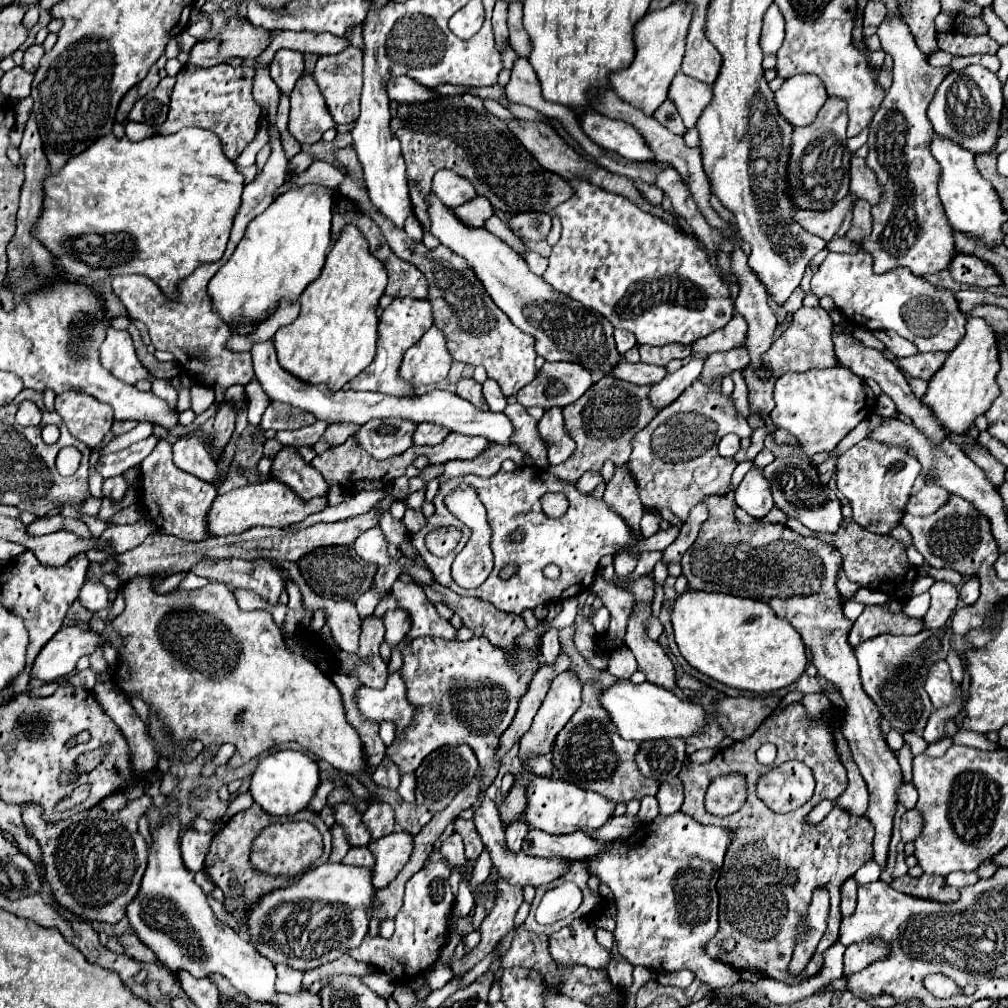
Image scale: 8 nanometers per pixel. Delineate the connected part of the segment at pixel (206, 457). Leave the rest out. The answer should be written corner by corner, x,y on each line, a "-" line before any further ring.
196,435
180,437
174,445
174,465
190,475
196,475
208,483
216,483
218,467
210,453
206,451
204,443

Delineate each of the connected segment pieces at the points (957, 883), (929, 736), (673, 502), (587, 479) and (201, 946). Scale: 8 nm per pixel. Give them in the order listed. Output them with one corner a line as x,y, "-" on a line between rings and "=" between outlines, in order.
958,871
958,873
950,873
948,877
946,877
946,881
950,883
950,885
954,885
954,887
964,887
964,885
974,885
976,881
978,881
978,875
972,871
972,873
964,873
964,871
=
956,703
956,705
946,707
946,709
936,709
930,715
930,721
928,721
928,725
924,729
924,735
922,735
926,739
926,743
934,743
940,737
944,737
944,721
946,719
954,719
958,715
960,707
962,707
962,703
=
722,377
712,387
696,381
674,403
664,407
648,427
634,435
628,469
640,487
644,509
670,509
684,523
702,497
730,491
730,479
738,463
718,455
718,441
728,433
752,435
752,429
736,413
730,397
720,393
720,381
=
587,471
577,481
576,487
583,493
592,492
599,484
603,483
604,479
602,475
596,472
=
178,817
168,819
154,831
154,853
148,859
142,887
128,905
130,925
136,929
138,939
172,971
184,969
194,977
220,973
230,979
240,993
248,995
248,999
276,1005
276,965
260,955
246,937
234,933
234,929
216,919
206,895
194,883
194,873
182,867
178,831

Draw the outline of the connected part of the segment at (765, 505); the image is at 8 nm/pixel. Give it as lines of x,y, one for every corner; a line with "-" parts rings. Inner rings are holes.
752,467
744,475
742,483
736,489
736,503
748,515
752,515
756,519
764,519
768,515
768,511
774,507
770,483
764,477
762,467

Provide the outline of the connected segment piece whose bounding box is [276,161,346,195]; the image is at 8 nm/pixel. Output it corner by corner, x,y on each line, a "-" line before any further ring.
314,161
304,173
292,175
290,181
276,191
276,195
284,193
290,185
306,185
306,183
318,183
318,185
324,185
324,187
338,189
342,185
344,177
346,177
346,173
340,171
338,167
334,167
334,165
326,163
326,161

